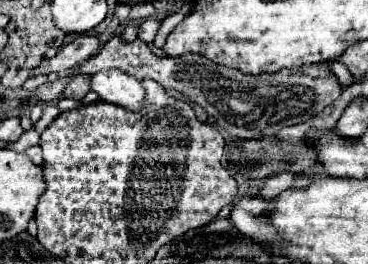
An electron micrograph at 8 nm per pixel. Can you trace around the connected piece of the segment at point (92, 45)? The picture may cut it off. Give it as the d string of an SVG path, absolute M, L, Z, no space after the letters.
M78 35L68 45L56 51L56 55L48 61L44 61L38 69L34 69L32 75L40 73L60 73L74 69L78 63L84 63L84 59L90 59L92 55L100 53L102 41L94 35Z

